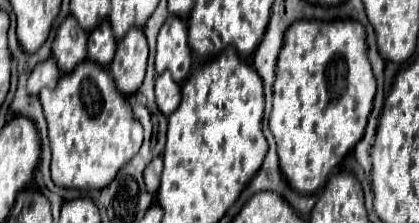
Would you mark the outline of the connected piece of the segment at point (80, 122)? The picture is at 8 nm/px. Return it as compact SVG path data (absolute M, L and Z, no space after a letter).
M82 61L70 75L64 75L56 89L42 89L40 103L48 121L52 145L52 181L66 189L100 189L114 181L114 175L138 153L142 145L142 125L132 117L126 97L114 87L112 75L92 61Z

